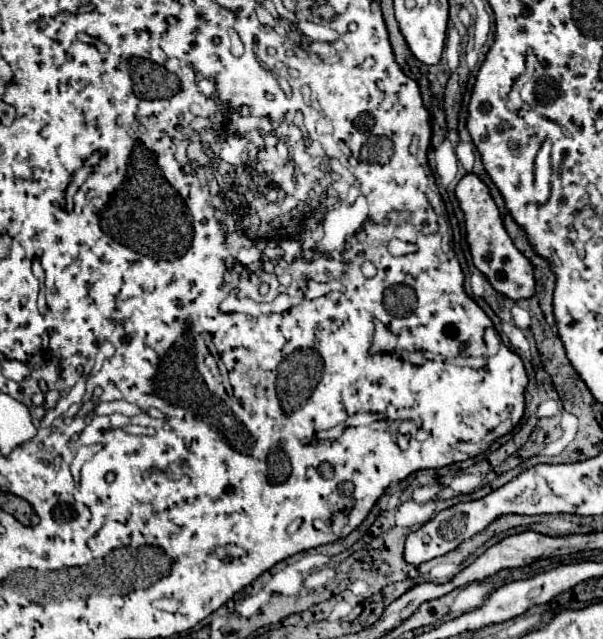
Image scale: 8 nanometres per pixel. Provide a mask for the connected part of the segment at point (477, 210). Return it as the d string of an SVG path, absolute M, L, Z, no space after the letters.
M464 175L460 179L460 183L456 185L456 197L460 203L460 209L464 213L464 221L466 221L466 241L470 245L470 253L472 253L472 261L476 265L476 269L480 273L486 275L486 279L490 281L490 285L506 295L508 299L528 299L534 293L534 273L532 273L532 265L530 261L518 253L518 249L514 249L512 240L508 237L498 207L492 201L488 187L474 175Z

